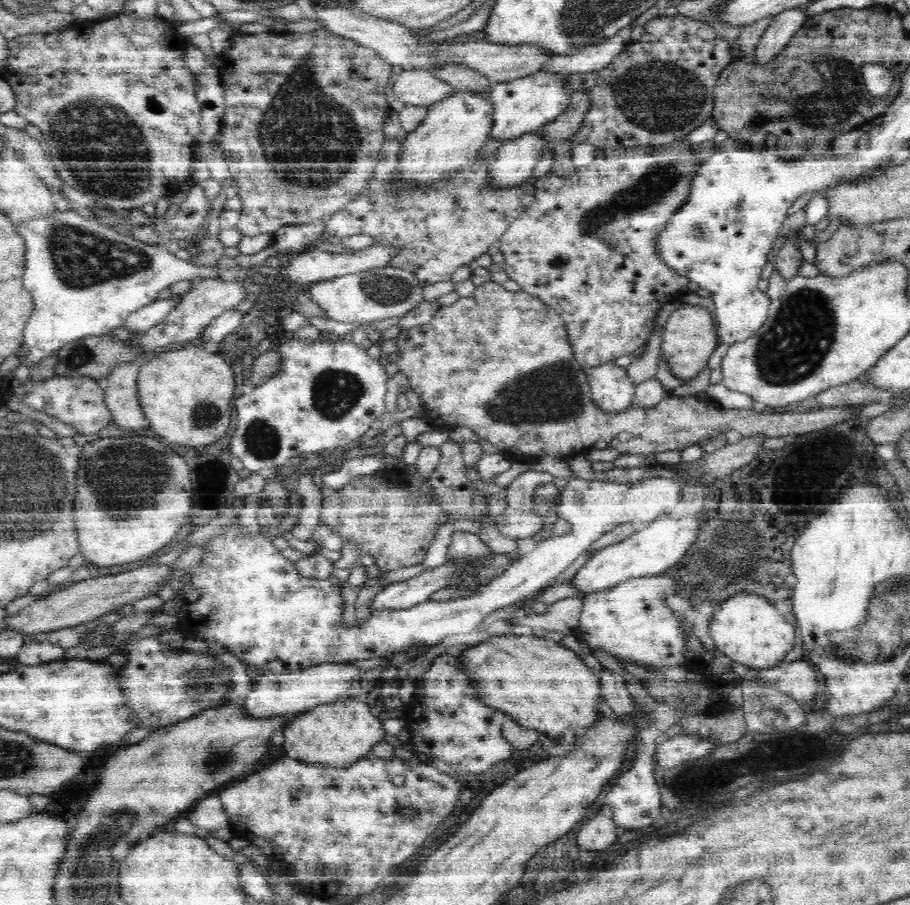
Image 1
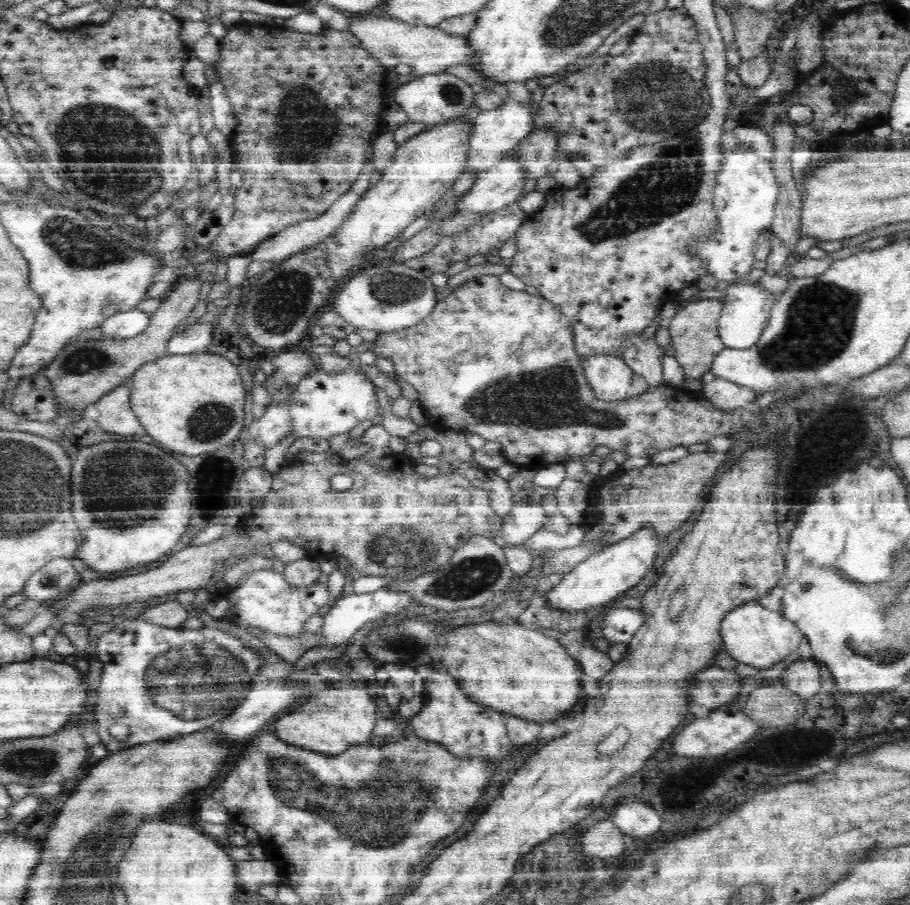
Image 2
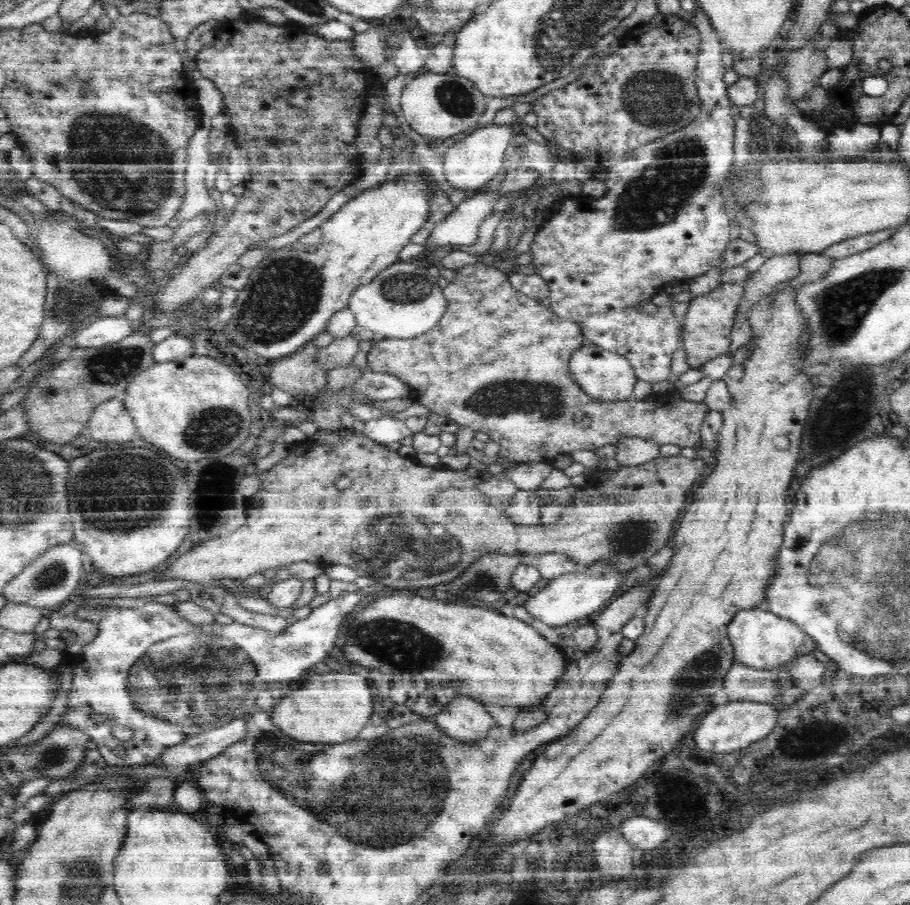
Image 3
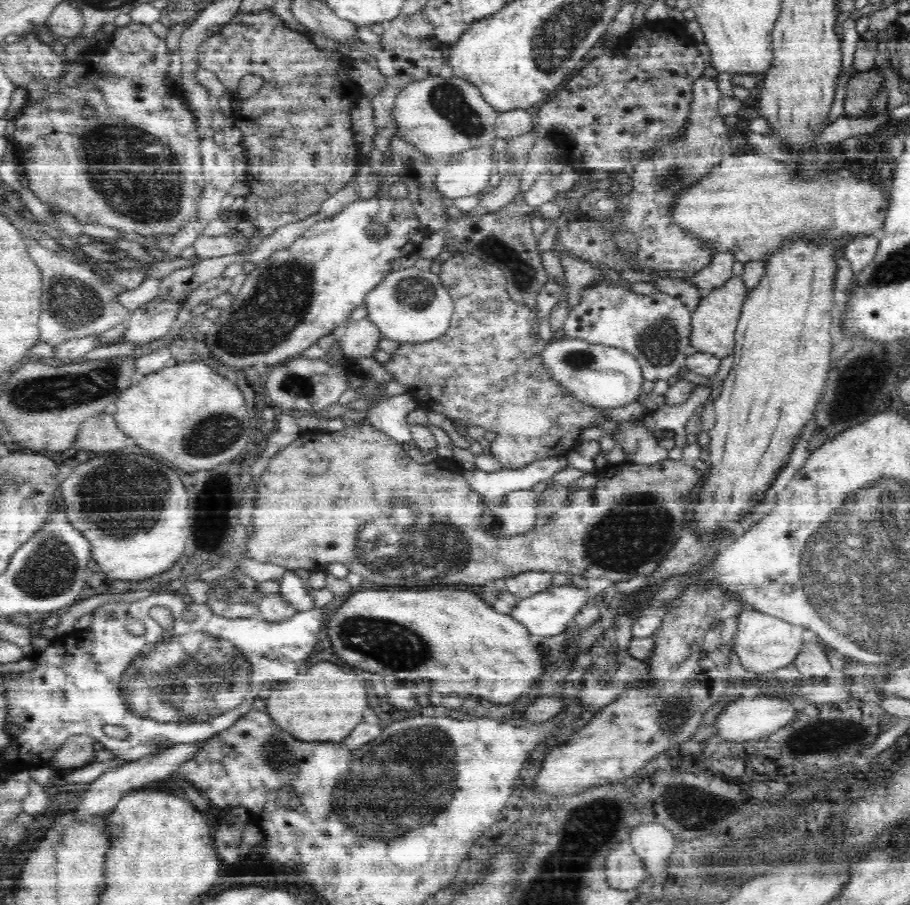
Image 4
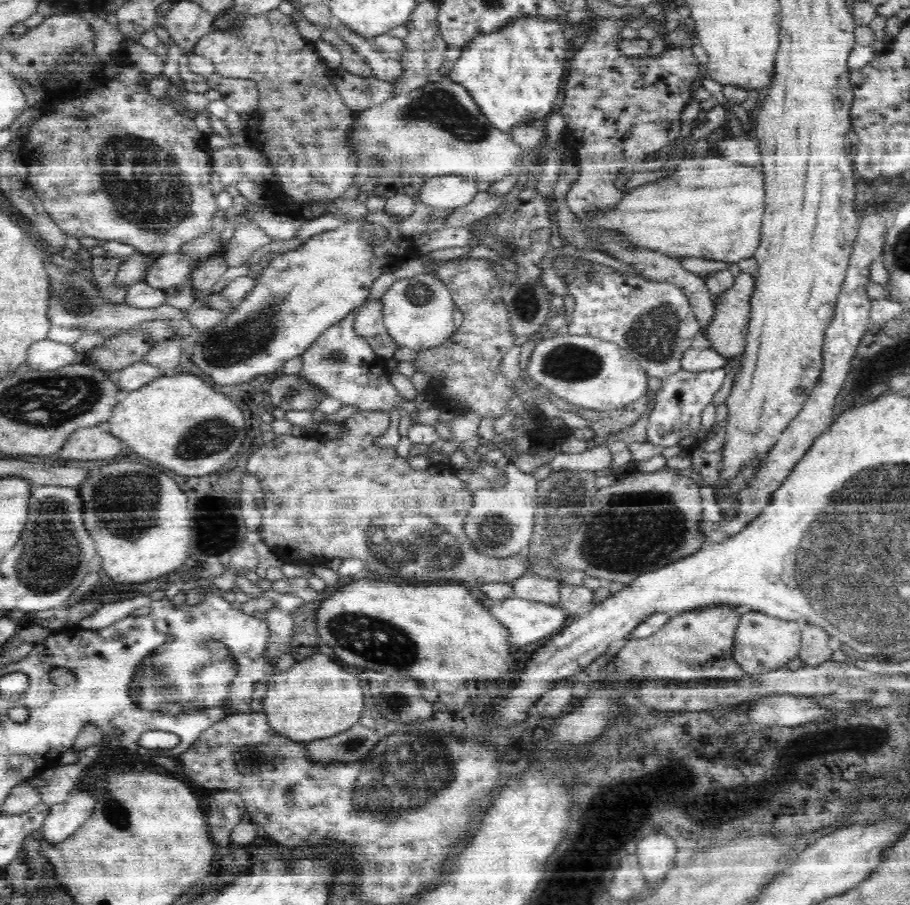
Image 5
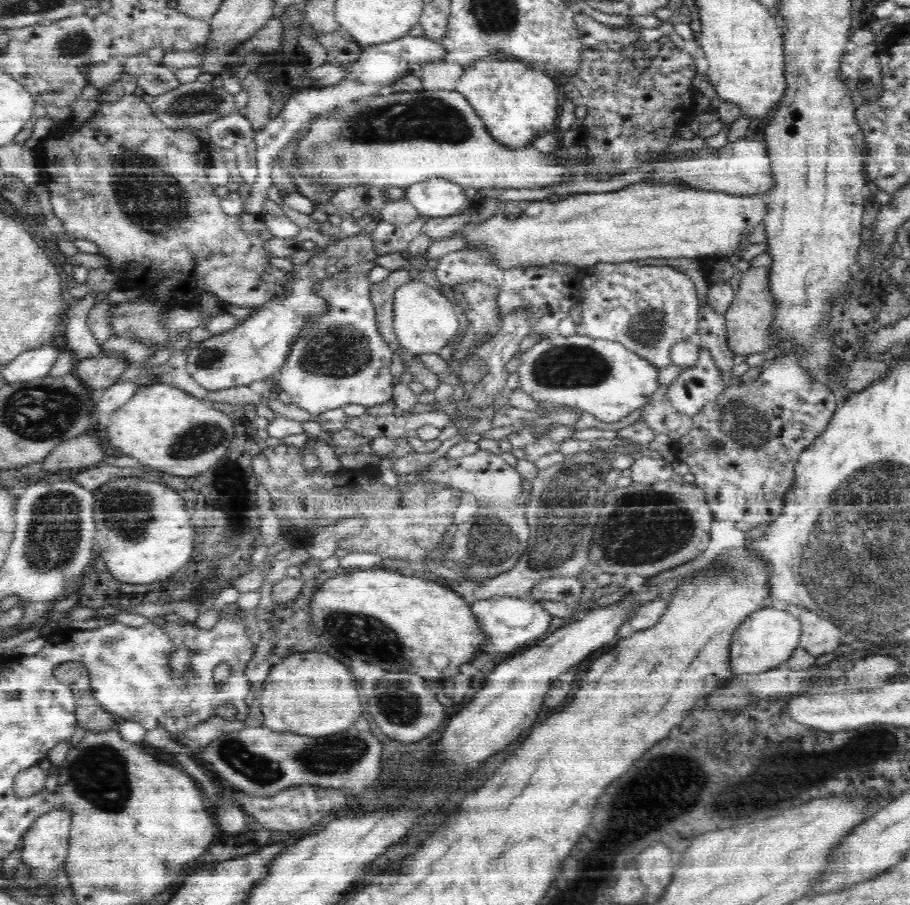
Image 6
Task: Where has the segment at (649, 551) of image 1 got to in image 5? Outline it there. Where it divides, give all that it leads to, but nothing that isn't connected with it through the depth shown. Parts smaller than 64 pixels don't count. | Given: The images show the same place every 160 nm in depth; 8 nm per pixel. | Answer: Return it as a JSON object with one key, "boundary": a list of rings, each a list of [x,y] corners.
{"boundary":[[[513,595],[503,600],[500,605],[488,608],[488,612],[504,625],[507,634],[512,634],[514,646],[555,635],[569,621],[568,613],[562,605],[550,606]]]}

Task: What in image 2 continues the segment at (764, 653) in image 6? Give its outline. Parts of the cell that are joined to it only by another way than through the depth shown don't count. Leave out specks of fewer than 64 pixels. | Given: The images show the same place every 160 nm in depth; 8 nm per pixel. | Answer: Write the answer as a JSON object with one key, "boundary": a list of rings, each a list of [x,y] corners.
{"boundary":[[[757,601],[734,608],[721,622],[722,648],[738,660],[741,669],[761,670],[784,660],[804,640],[800,627],[782,613],[770,611]]]}

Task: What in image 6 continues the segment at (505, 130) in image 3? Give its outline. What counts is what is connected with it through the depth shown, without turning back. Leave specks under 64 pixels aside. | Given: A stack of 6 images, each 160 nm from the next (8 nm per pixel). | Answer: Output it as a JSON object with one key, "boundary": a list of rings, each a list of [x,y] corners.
{"boundary":[[[432,177],[407,186],[404,199],[412,204],[418,214],[428,218],[456,214],[470,200],[460,185],[442,177]]]}

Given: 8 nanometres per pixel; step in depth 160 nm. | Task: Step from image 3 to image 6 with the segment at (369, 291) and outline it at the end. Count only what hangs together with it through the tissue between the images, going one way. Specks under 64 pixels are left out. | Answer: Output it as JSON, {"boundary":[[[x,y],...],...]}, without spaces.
{"boundary":[[[411,280],[409,283],[399,286],[394,293],[393,300],[393,327],[400,344],[414,355],[436,353],[448,344],[453,344],[461,332],[458,329],[460,325],[459,317],[456,315],[453,307],[454,301],[446,298],[442,293],[432,286],[428,286],[419,280]]]}

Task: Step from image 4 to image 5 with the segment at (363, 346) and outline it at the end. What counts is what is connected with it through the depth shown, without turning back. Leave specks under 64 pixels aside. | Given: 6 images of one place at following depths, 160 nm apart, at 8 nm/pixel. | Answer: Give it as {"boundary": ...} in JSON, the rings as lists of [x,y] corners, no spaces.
{"boundary":[[[381,299],[366,301],[358,308],[354,332],[370,345],[374,354],[392,360],[399,344],[388,334],[383,323]]]}

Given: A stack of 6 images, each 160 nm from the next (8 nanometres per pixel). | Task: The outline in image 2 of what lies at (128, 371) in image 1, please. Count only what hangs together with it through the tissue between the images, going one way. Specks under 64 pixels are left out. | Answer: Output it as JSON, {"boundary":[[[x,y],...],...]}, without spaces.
{"boundary":[[[120,385],[95,402],[98,409],[97,428],[101,432],[132,436],[145,434],[144,427],[130,408],[130,385]]]}

